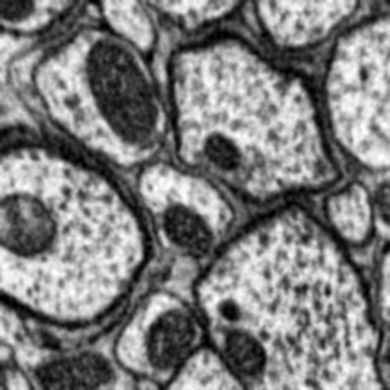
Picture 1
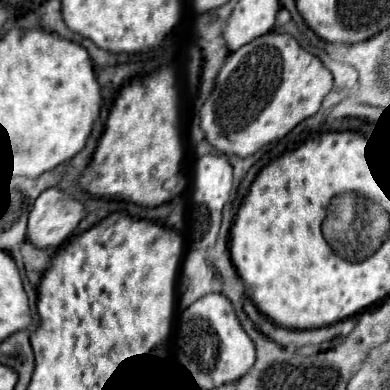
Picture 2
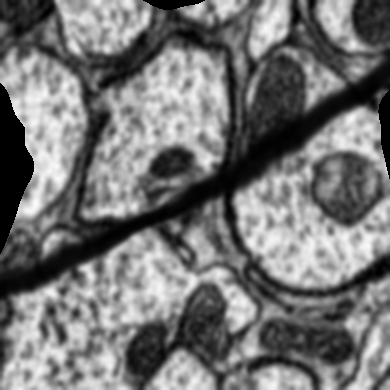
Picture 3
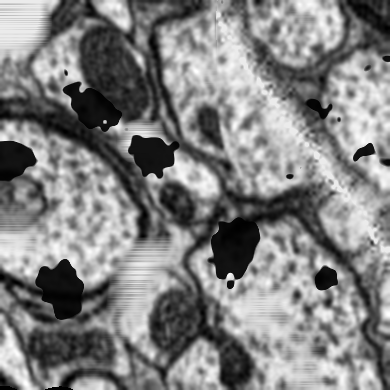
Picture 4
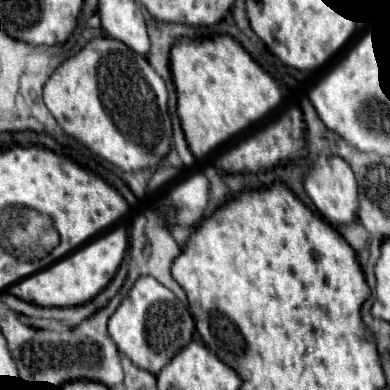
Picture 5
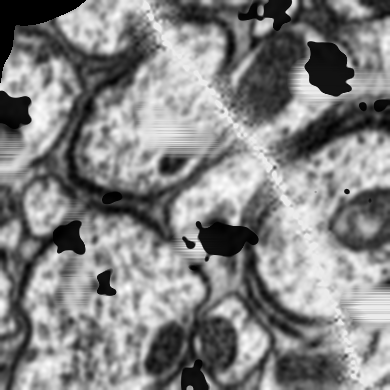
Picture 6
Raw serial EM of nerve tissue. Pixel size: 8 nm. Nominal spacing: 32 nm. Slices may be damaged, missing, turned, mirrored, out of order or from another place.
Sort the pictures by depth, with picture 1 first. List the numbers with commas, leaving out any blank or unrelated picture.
1, 2, 3, 4, 5, 6

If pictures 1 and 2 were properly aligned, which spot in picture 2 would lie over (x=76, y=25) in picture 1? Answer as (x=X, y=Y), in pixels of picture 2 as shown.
(x=295, y=34)

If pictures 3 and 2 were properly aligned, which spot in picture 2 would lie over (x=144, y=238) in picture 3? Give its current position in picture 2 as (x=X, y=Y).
(x=171, y=248)

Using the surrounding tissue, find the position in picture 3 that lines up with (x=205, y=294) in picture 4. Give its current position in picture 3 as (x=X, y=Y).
(x=181, y=308)

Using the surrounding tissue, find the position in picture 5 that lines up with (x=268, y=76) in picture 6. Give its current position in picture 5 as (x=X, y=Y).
(x=131, y=93)

